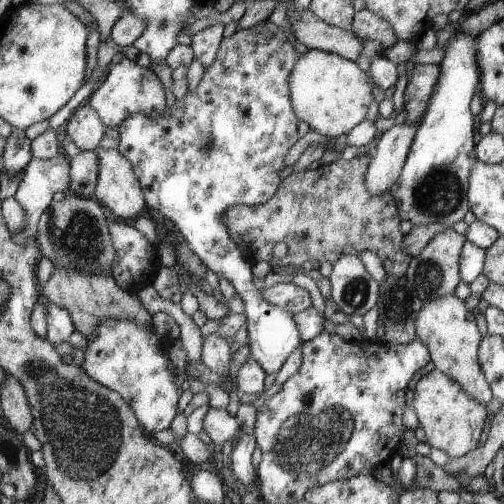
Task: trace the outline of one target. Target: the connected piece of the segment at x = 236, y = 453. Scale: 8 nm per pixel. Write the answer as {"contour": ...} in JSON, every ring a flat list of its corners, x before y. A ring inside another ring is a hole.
{"contour":[[253,434,242,435,232,450,230,462,232,475,246,488,251,484,257,484,256,469,252,464,252,454,256,448]]}

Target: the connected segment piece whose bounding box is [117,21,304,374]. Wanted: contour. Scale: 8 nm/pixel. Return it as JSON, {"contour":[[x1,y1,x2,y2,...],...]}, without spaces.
{"contour":[[270,21,255,25,248,29,240,29,236,34,225,38,221,43,220,52,217,54,217,60,210,68,206,69,198,88,194,92,188,92,184,99,176,99,174,106,170,106,170,110,166,110,162,116,158,118,148,118,146,114,139,113,132,114,129,118,126,118,125,122,121,123,119,127,119,146,118,151,133,164,136,170,137,178,141,182,141,187,145,190,146,203,149,204,152,210,158,210,162,216,168,218,174,222,174,226,178,228,178,233,184,238,185,245,195,255,197,261,204,269,212,270,218,275,219,278,226,278,228,282,236,289,236,294,241,296,244,301,244,314,246,314,246,330,248,331,248,346,251,349,251,358,256,360,266,374,276,374,279,372,282,365,286,362,287,358,292,352,299,346,302,346,304,340,300,340,300,330,298,330,298,324,294,322,294,315,290,314,287,309,273,306,264,301,264,298,260,296,260,291,252,281,253,273,252,266,247,263,245,255,234,242,229,232,229,226,225,222,225,214,234,205,246,205,246,206,259,206,264,202,269,202,270,198,277,194,281,185,281,172,285,170,285,159,289,155,289,151,293,149,292,144,297,145,298,142,298,118,297,112,293,111,293,100,289,90,289,78,292,76,292,66,296,62,296,50,294,50,293,40,289,38,289,32,282,30,280,26,272,24]]}

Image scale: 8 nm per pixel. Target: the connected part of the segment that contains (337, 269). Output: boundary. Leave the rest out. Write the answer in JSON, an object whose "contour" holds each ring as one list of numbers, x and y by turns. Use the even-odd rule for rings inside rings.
{"contour":[[345,255,333,263,330,274,332,300,349,317,364,317,379,302,379,284,368,274,359,258]]}

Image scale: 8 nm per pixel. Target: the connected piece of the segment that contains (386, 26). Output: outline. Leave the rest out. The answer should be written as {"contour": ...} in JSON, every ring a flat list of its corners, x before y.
{"contour":[[366,8,354,14,350,32,364,42,378,42,384,49,398,42,397,32,390,22]]}

